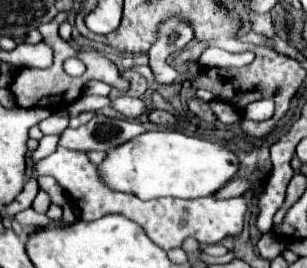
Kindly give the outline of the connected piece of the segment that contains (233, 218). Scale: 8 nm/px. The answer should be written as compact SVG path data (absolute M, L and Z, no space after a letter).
M57 147L53 155L39 161L35 169L37 169L37 175L51 175L65 189L65 193L69 195L69 203L81 211L79 213L81 221L95 221L111 213L125 215L127 219L139 223L149 235L149 239L165 251L181 247L187 237L193 237L203 245L219 243L225 237L239 237L243 231L247 209L249 209L243 197L233 197L233 199L207 197L207 199L193 199L193 201L163 197L163 199L157 199L157 205L141 201L135 195L121 193L121 191L117 193L105 187L105 183L99 177L97 165L89 161L87 153L71 151L63 147Z

